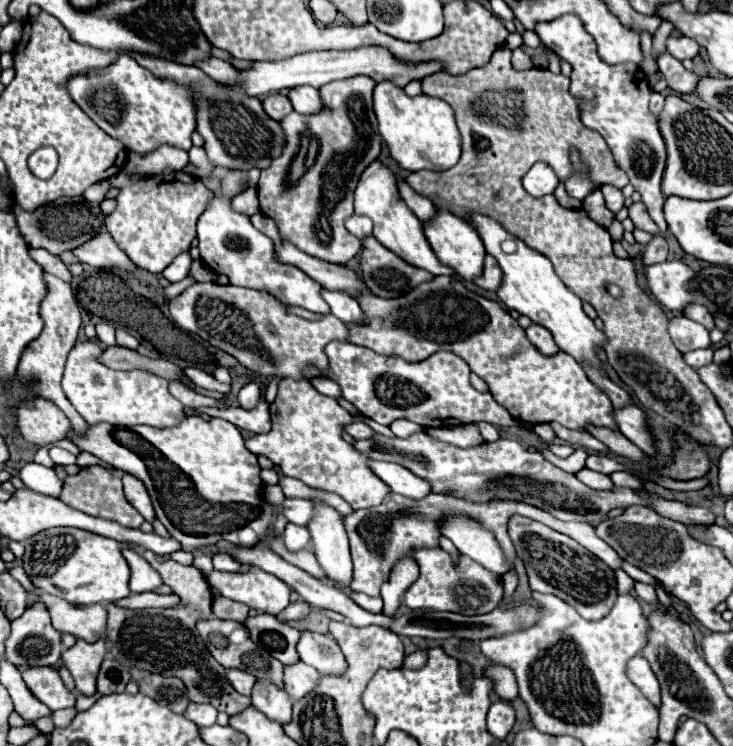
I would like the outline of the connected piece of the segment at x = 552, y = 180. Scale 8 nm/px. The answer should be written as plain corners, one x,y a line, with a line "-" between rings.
537,162
537,164
523,176
523,188
525,188
531,196
535,196
535,198
555,192
557,184
559,184
557,174
555,174
553,168
551,168
549,164
545,164
545,162

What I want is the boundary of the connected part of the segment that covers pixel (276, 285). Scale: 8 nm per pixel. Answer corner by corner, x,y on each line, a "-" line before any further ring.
227,172
223,174
223,186
215,192
213,202
201,214
197,222
197,236
199,236
199,250
201,260
219,274
225,274
231,284
265,290
267,294
279,298
287,306
301,306
315,314
329,314
329,306
321,296
321,286
309,278
305,272
293,268
293,264
281,264
273,252
273,240
261,234
249,220
249,216
233,212
229,202
235,194
241,192
241,186
249,186
247,176
241,172

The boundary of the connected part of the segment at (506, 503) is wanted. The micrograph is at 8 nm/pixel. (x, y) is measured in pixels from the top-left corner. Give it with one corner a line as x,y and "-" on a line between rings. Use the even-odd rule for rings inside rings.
441,492
441,494
429,494
423,500
413,500
413,498
405,498
399,494
389,494
383,504
375,506
375,508
365,508
365,510
355,510
353,514
349,514
345,518
345,528
349,534
349,544
351,544
351,556
353,556
353,582
351,582
351,590
353,592
363,592
369,596
377,596
381,590
381,584
387,580
387,576
391,574
391,570
395,568
395,564
409,556
415,560
413,552
419,548
437,548
439,546
439,538
441,538
441,530
439,524
447,514
465,514
469,518
475,518
477,522
485,524
485,528
489,528
489,532
493,532
497,536
497,542
501,544
501,550
505,552
505,558
509,560
509,570
515,568
516,550
509,538
507,532
507,520
513,514
521,514
527,518
541,522
557,532
563,532
567,536
571,536
573,540
577,540
581,546
585,546
587,550
591,550
597,558
601,558
607,566
611,568
621,568
623,566
623,558
617,556
617,552
613,548
609,548
593,530
591,524
581,524
581,522
561,522
553,516
549,516
549,512
541,510
541,508
533,508
529,504
521,504
517,500
491,500
485,504
473,504
471,500
459,498
451,492

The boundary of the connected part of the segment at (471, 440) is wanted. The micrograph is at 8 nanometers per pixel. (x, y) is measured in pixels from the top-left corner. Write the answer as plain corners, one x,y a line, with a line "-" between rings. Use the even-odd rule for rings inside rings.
461,424
461,426
447,426
447,428
427,428
427,434
453,444
453,446
461,446
461,448
469,448
469,446
477,446
483,444
483,436
477,428
477,424

